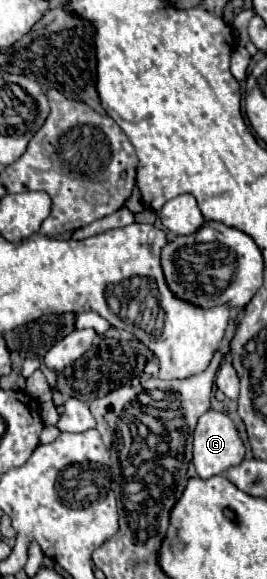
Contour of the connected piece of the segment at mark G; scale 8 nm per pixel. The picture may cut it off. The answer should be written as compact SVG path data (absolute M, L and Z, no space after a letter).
M208 410L206 414L200 416L198 426L194 430L194 468L198 472L198 476L202 480L208 480L216 474L226 472L232 466L238 466L244 460L244 444L238 436L238 430L232 422L230 416L226 416L224 412L216 412L216 410Z

